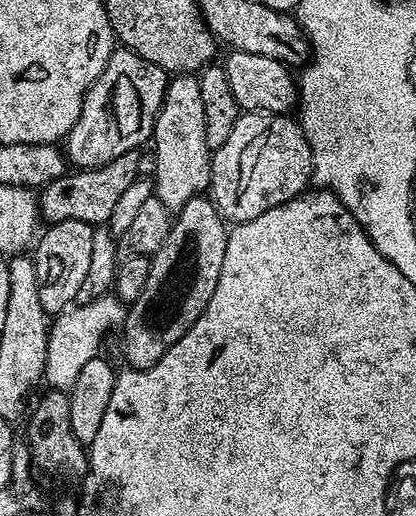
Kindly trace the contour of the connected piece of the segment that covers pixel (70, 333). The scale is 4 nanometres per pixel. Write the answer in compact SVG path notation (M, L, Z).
M112 292L102 294L86 304L76 304L59 313L51 323L47 342L47 361L45 362L45 381L56 390L68 390L75 384L80 369L99 355L100 346L108 330L125 323L127 305Z

